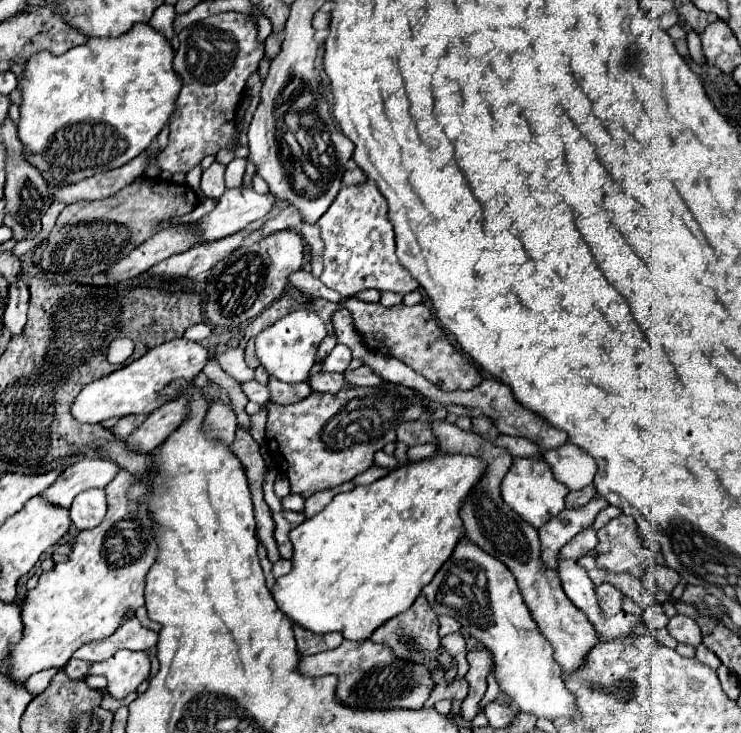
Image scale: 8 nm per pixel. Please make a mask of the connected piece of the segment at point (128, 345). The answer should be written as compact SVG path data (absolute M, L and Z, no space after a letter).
M115 339L111 345L109 345L109 351L107 351L107 359L111 363L125 363L133 353L133 343L129 339Z

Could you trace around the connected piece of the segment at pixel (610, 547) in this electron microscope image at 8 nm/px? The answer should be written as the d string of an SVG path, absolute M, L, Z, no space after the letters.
M619 515L619 517L611 519L603 529L597 531L597 539L599 539L599 543L595 547L597 549L597 565L601 569L613 571L613 573L615 571L629 571L631 575L641 579L649 567L663 563L663 555L659 549L655 549L655 547L647 549L643 545L643 539L635 527L635 521L629 515Z

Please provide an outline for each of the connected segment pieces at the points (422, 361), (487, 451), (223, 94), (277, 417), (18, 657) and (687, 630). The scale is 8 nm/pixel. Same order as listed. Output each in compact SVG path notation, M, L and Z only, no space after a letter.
M349 297L349 299L343 299L343 307L349 309L353 317L353 325L369 351L403 361L413 371L417 371L427 381L431 381L435 387L443 391L471 389L483 381L481 373L467 361L467 357L463 357L449 343L447 335L437 325L427 305L419 303L419 305L407 307L401 303L395 307L383 307L381 303L365 303L357 297Z
M435 421L435 423L431 423L431 427L433 427L433 433L437 435L439 447L443 451L465 453L465 455L473 455L473 457L487 461L487 471L485 471L483 479L471 491L471 495L467 497L467 503L461 509L465 535L471 543L475 543L477 547L481 547L483 551L487 551L489 555L493 555L495 559L499 559L501 563L505 563L511 569L511 573L515 575L515 579L519 583L519 591L531 611L531 617L535 619L541 635L555 649L555 661L563 667L565 673L579 671L583 667L583 659L587 659L591 649L599 643L599 637L597 637L595 629L591 627L591 623L587 621L587 617L563 593L557 571L545 569L543 563L539 561L537 529L531 527L529 523L525 523L519 515L515 515L511 511L511 507L501 499L499 485L511 467L511 461L513 461L511 453L503 447L493 445L491 441L483 439L481 435L463 431L457 425L447 423L447 421Z
M225 11L219 15L211 15L203 21L197 21L189 27L185 27L179 35L179 49L175 53L173 67L183 79L183 89L177 97L177 109L175 115L169 123L169 145L165 151L159 151L157 155L157 165L163 171L169 173L189 173L193 167L197 167L203 157L207 155L217 155L221 149L231 147L235 157L247 157L249 151L241 149L237 143L237 107L241 103L245 83L253 71L257 71L257 65L263 57L263 45L257 41L257 27L251 21L249 15L235 13L235 11Z
M389 381L379 383L379 387L349 387L339 393L311 393L291 405L267 403L267 447L273 463L283 465L291 483L291 493L311 497L317 491L351 481L355 475L369 469L373 465L373 455L389 441L397 439L395 429L405 421L421 419L421 415L427 413L427 405L429 399L415 389Z
M119 471L117 477L105 487L107 493L107 515L101 525L95 529L81 531L75 539L75 547L67 561L55 563L53 571L45 571L39 577L39 585L27 591L21 615L23 615L23 639L17 645L11 645L9 657L9 675L17 683L25 683L25 679L43 669L61 669L71 655L89 641L101 641L115 633L127 621L129 611L137 611L145 605L145 575L157 559L157 535L161 527L151 517L147 499L131 501L127 499L127 491L135 485L135 477L129 471Z
M675 615L669 619L669 625L667 625L669 633L679 641L679 643L687 643L687 645L701 645L701 631L699 631L699 625L685 617L685 615Z

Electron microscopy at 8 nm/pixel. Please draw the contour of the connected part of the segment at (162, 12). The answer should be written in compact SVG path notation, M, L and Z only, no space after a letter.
M161 5L161 7L153 13L149 25L155 27L157 31L161 31L168 40L171 40L175 35L173 30L173 21L175 21L175 17L177 17L175 7L171 7L171 5Z

